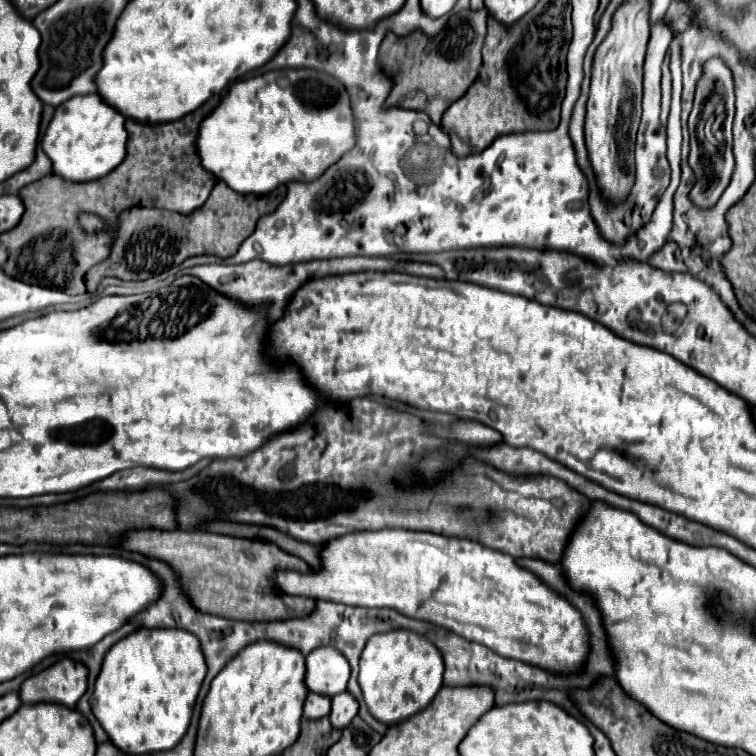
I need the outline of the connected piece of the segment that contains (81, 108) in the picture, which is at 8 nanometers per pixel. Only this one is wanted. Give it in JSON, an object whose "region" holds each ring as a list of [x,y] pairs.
{"region":[[[88,95],[72,97],[72,101],[56,107],[40,147],[52,161],[54,175],[80,183],[100,179],[118,167],[126,155],[126,137],[124,117],[108,107],[98,95]]]}

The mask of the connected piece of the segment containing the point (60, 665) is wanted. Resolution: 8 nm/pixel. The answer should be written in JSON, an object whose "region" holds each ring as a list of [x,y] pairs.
{"region":[[[62,659],[38,675],[28,677],[18,691],[22,703],[58,703],[74,709],[86,691],[88,669],[72,659]]]}

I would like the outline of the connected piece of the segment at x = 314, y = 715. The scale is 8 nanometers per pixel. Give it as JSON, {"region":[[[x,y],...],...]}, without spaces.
{"region":[[[308,693],[304,703],[304,717],[306,719],[322,719],[330,713],[330,697],[320,697],[318,693]]]}

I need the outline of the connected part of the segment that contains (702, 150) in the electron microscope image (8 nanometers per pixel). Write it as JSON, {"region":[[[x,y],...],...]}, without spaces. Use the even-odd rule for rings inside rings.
{"region":[[[710,59],[704,65],[704,77],[698,81],[694,109],[690,113],[690,155],[688,165],[696,175],[696,183],[690,191],[690,201],[694,207],[706,211],[712,209],[722,197],[724,189],[730,183],[734,171],[734,155],[732,155],[732,119],[734,119],[734,85],[732,73],[720,59]],[[702,87],[706,95],[702,95]]]}

